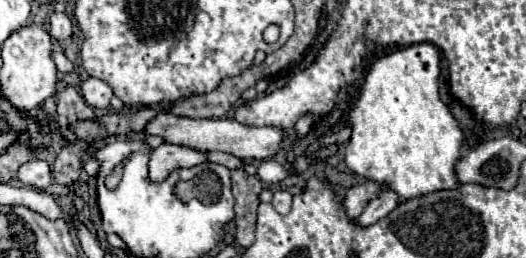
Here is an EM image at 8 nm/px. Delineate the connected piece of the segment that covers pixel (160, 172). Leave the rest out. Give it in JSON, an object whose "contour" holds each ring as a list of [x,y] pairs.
{"contour":[[[162,144],[152,152],[150,158],[150,180],[162,182],[174,168],[192,168],[196,164],[206,162],[206,152],[178,146],[178,144]]]}

